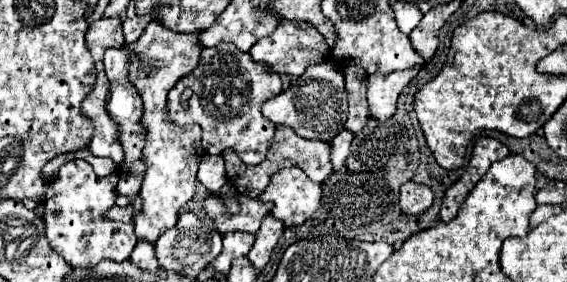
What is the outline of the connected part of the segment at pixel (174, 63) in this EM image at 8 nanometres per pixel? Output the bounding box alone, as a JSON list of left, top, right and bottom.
[127,20,203,244]

